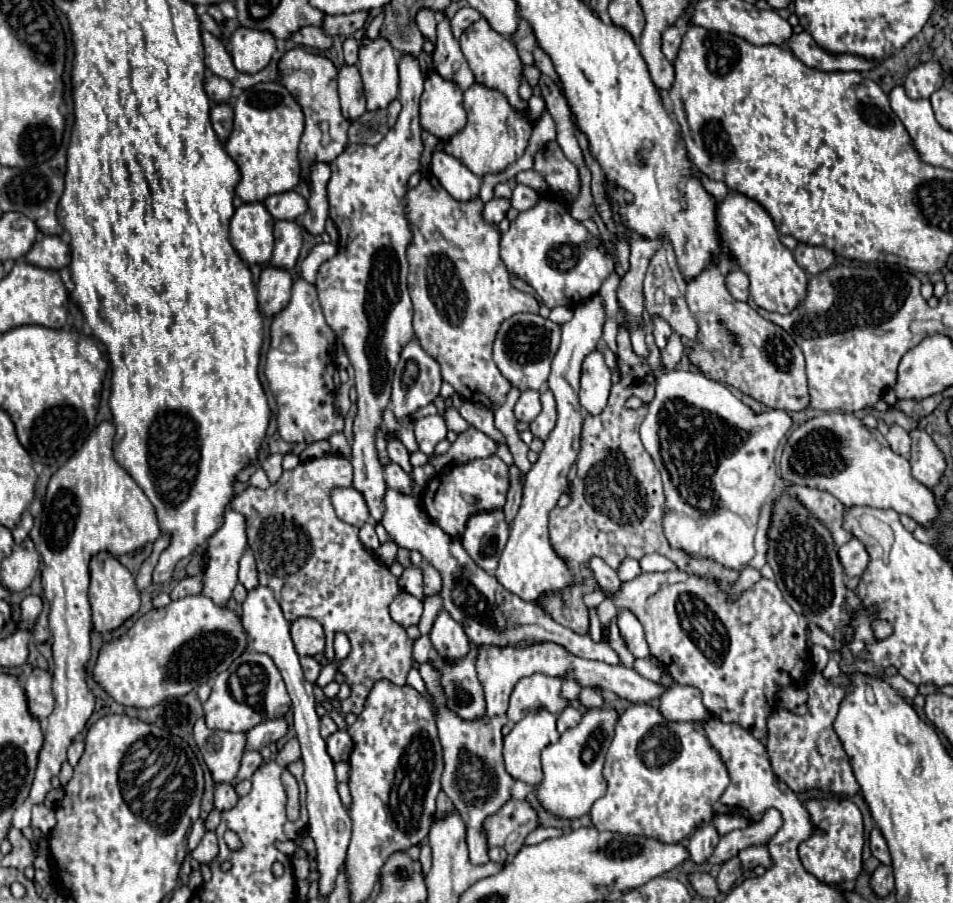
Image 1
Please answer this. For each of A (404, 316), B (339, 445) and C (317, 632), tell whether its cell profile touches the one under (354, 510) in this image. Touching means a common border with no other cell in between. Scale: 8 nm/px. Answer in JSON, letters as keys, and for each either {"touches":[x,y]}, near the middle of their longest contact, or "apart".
{"A":{"touches":[364,499]},"B":"apart","C":"apart"}

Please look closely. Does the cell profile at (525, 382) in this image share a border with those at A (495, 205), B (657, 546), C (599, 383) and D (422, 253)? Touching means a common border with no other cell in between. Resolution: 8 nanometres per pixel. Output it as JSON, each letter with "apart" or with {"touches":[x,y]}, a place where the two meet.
{"A":"apart","B":"apart","C":"apart","D":{"touches":[495,339]}}

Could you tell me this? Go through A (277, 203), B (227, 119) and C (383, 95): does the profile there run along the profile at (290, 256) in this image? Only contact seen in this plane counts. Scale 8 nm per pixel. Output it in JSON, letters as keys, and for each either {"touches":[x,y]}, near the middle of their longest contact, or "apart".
{"A":{"touches":[285,219]},"B":"apart","C":"apart"}

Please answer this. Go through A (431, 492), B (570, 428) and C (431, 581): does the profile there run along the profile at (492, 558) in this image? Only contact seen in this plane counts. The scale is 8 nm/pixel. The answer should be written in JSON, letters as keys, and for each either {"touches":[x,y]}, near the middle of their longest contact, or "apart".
{"A":{"touches":[475,514]},"B":{"touches":[502,550]},"C":"apart"}

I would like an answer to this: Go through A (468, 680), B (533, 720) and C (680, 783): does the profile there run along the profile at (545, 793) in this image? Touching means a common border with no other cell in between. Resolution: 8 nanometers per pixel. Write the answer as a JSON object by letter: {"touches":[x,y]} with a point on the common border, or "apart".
{"A":"apart","B":{"touches":[540,759]},"C":{"touches":[602,768]}}

